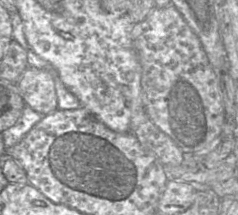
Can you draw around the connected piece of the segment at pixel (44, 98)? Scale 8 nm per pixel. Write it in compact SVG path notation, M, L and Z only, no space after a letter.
M28 67L16 86L24 103L34 111L48 115L58 110L54 76L42 69Z

